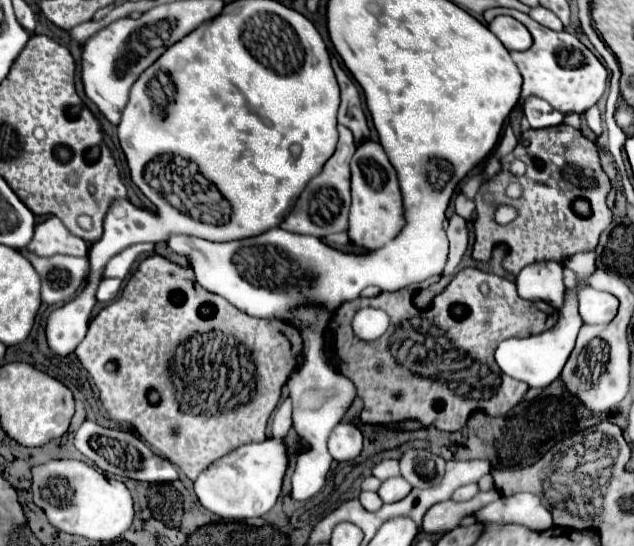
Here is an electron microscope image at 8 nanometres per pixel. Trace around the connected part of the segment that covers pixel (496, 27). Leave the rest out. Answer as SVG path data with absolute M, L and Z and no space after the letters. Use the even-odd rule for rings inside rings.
M495 17L487 27L509 51L527 51L533 45L533 37L527 27L513 17Z

